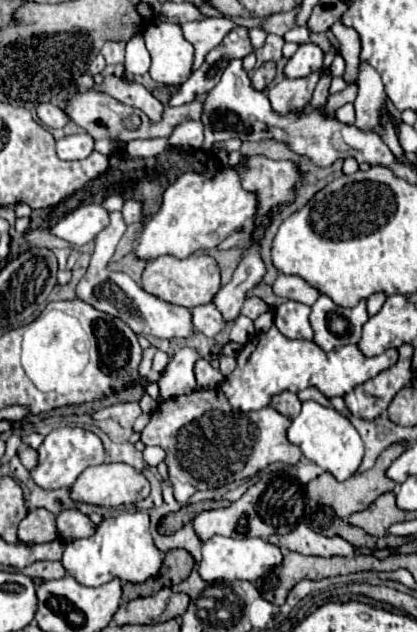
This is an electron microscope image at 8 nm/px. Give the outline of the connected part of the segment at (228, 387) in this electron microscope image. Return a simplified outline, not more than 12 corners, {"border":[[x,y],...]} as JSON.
{"border":[[276,326],[254,334],[222,382],[242,412],[282,390],[326,398],[394,366],[396,348],[366,358],[326,352]]}

